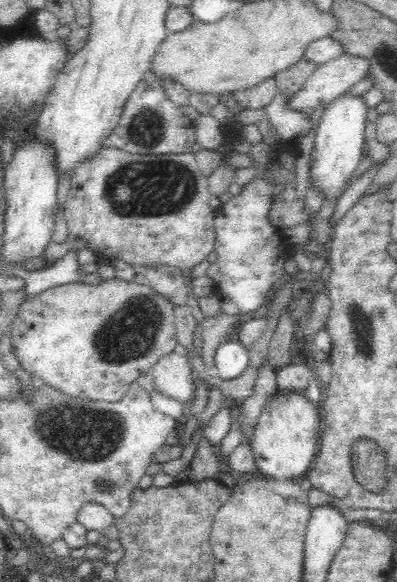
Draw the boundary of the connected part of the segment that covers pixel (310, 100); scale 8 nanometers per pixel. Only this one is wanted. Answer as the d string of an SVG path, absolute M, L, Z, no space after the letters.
M348 53L324 62L312 74L305 88L287 101L288 107L296 111L300 107L312 110L320 106L324 108L334 97L368 76L370 70L370 59Z

